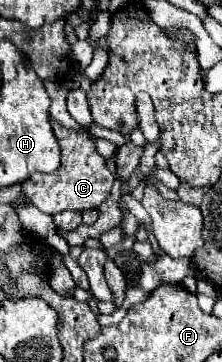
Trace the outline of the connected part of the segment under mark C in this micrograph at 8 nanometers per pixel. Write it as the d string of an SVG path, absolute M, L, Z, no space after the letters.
M51 119L53 133L61 147L61 167L51 173L33 173L23 183L23 193L31 197L31 203L41 209L43 213L61 213L61 211L77 211L77 209L97 209L109 195L109 189L113 185L113 175L105 167L105 159L95 151L93 141L89 141L85 135L79 135L71 129L65 129L55 119Z

